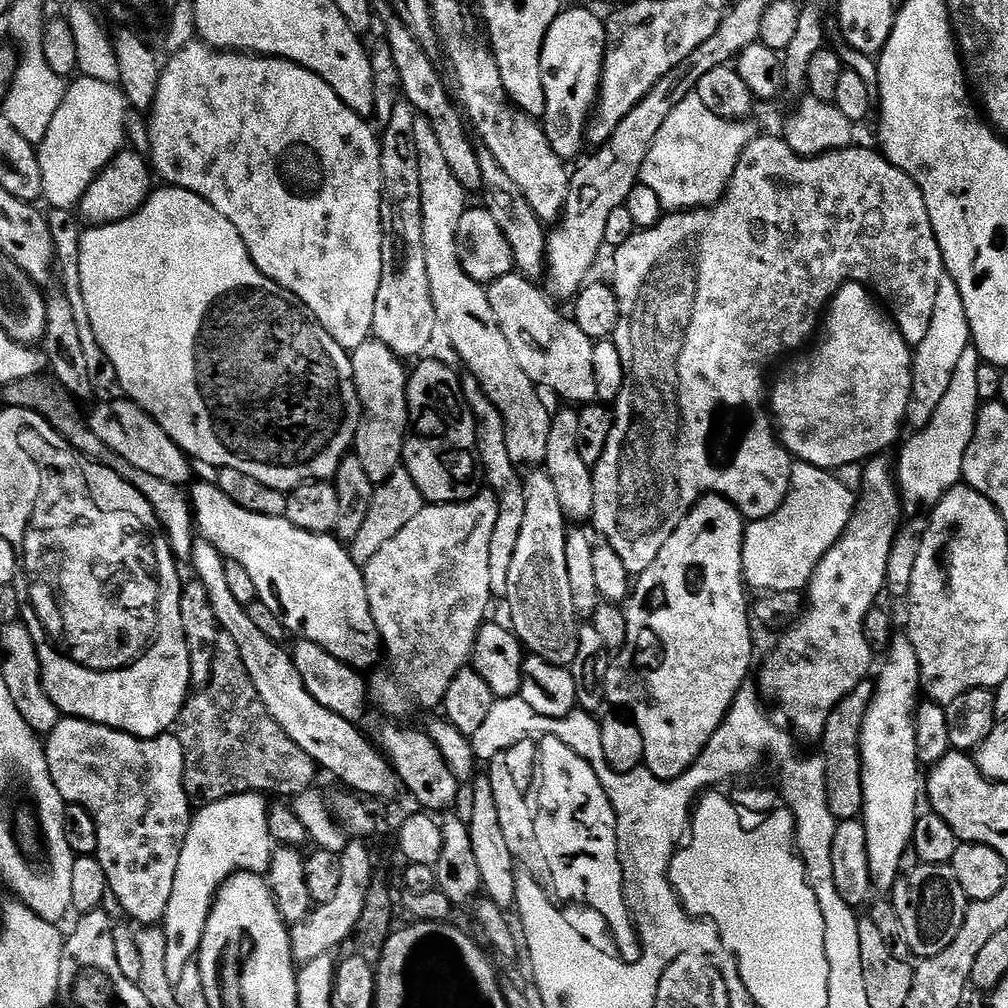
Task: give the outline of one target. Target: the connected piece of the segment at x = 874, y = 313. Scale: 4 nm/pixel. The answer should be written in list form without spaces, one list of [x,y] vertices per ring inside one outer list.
[[[843,284],[828,301],[818,335],[811,347],[800,355],[804,354],[770,388],[770,416],[780,443],[797,461],[825,470],[837,470],[847,464],[859,465],[883,453],[884,444],[876,439],[894,435],[900,424],[905,423],[913,349],[904,341],[896,328],[896,321],[885,311],[879,299],[862,284]]]

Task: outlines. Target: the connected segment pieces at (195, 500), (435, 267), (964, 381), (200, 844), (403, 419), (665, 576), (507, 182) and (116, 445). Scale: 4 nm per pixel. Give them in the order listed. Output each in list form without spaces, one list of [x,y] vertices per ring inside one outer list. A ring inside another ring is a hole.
[[[219,483],[196,484],[190,488],[190,503],[194,513],[194,524],[199,535],[212,543],[224,555],[225,561],[233,560],[242,564],[250,574],[257,591],[256,599],[266,602],[282,622],[282,626],[293,637],[303,638],[322,646],[343,664],[351,664],[357,670],[365,670],[382,656],[380,631],[370,610],[370,602],[364,585],[361,565],[354,563],[351,551],[335,535],[323,532],[307,532],[294,526],[282,516],[254,514],[221,490]]]
[[[417,115],[414,122],[414,146],[418,146],[418,174],[422,186],[422,234],[426,246],[426,274],[430,278],[430,294],[434,302],[436,323],[442,329],[442,336],[452,343],[454,351],[465,364],[467,375],[473,376],[481,390],[494,402],[504,423],[506,446],[513,463],[518,466],[540,466],[547,458],[553,413],[548,412],[544,400],[539,396],[537,385],[518,366],[506,334],[494,318],[490,307],[487,287],[466,274],[460,265],[456,245],[458,222],[466,207],[466,193],[462,182],[454,178],[454,170],[446,158],[434,134],[434,126],[424,116]]]
[[[969,346],[963,351],[950,380],[950,388],[938,408],[934,410],[929,424],[925,428],[913,431],[913,436],[901,446],[900,461],[895,461],[894,471],[905,505],[924,504],[927,500],[935,501],[961,483],[966,446],[974,432],[976,415],[980,412],[982,403],[978,396],[977,383],[981,363],[978,350],[974,346]]]
[[[261,793],[232,795],[203,805],[192,818],[179,854],[174,887],[162,921],[166,944],[166,974],[172,985],[198,955],[202,934],[217,891],[235,871],[263,875],[272,862],[274,845],[269,830],[269,803]]]
[[[369,338],[365,344],[362,346],[358,346],[357,348],[351,349],[350,352],[352,358],[352,366],[353,366],[353,382],[356,385],[356,397],[355,399],[358,401],[359,407],[362,409],[362,419],[359,423],[359,427],[356,430],[356,436],[354,441],[354,453],[361,460],[362,466],[365,467],[366,474],[371,478],[372,483],[374,485],[379,486],[384,483],[384,481],[390,479],[392,476],[392,471],[395,468],[401,467],[402,457],[404,455],[404,434],[408,430],[408,377],[409,373],[404,372],[404,364],[405,361],[401,359],[401,357],[396,356],[391,352],[390,349],[381,340],[377,340],[375,338]]]
[[[701,495],[693,504],[686,518],[670,534],[666,546],[658,550],[658,558],[644,573],[638,576],[634,587],[626,601],[626,615],[628,617],[628,629],[626,630],[626,643],[624,647],[615,653],[614,659],[606,670],[605,694],[607,703],[617,704],[630,717],[632,723],[638,726],[644,743],[644,764],[660,780],[673,780],[678,778],[687,768],[702,754],[706,742],[710,742],[714,732],[722,725],[727,712],[732,708],[734,698],[740,688],[745,687],[748,671],[752,668],[752,624],[750,619],[750,600],[744,597],[746,581],[744,579],[744,563],[742,562],[742,550],[744,549],[744,530],[746,521],[734,505],[725,496]]]
[[[477,147],[476,153],[478,154],[478,166],[482,166],[483,191],[488,192],[489,198],[492,199],[490,202],[487,201],[486,207],[489,212],[494,214],[494,222],[498,222],[502,234],[506,234],[506,242],[510,242],[515,271],[526,277],[527,280],[539,281],[545,275],[548,258],[545,221],[540,220],[538,214],[534,214],[534,210],[530,206],[530,202],[526,202],[522,190],[518,190],[518,186],[514,186],[510,174],[506,174],[506,170],[502,170],[502,166],[498,166],[498,158],[494,158],[494,154],[490,154],[488,148]]]
[[[127,398],[120,400],[108,400],[100,404],[92,413],[87,413],[87,426],[121,458],[126,458],[135,469],[149,473],[155,478],[163,481],[184,486],[193,479],[193,461],[188,453],[184,452],[172,441],[170,434],[162,430],[162,426],[150,413],[143,408],[133,404]],[[189,479],[189,480],[188,480]],[[188,480],[188,481],[187,481]]]

